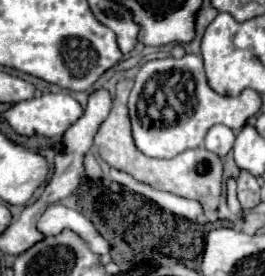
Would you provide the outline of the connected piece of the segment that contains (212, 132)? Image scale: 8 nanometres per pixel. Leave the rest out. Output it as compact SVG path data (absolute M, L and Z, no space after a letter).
M214 126L208 130L206 134L206 144L204 144L210 152L216 152L218 156L226 156L232 146L234 146L234 130L230 130L228 126Z

